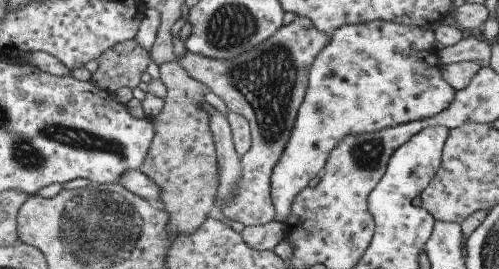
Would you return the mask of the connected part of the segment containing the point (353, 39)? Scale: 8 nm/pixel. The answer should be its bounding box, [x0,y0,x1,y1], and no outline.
[270,20,454,221]

